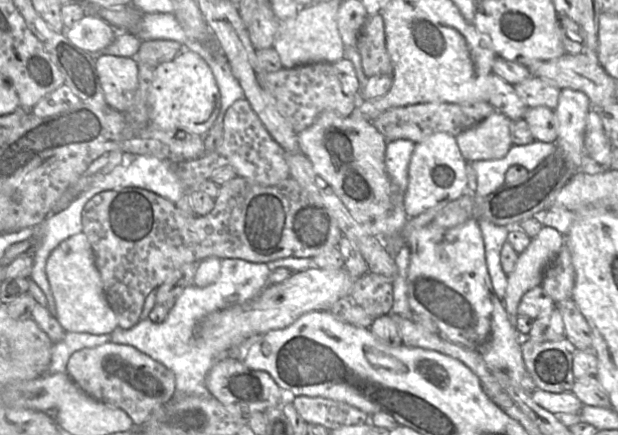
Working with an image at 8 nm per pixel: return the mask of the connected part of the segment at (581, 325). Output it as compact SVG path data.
M573 299L564 300L556 304L556 307L562 314L565 337L573 344L575 349L592 349L591 329Z

